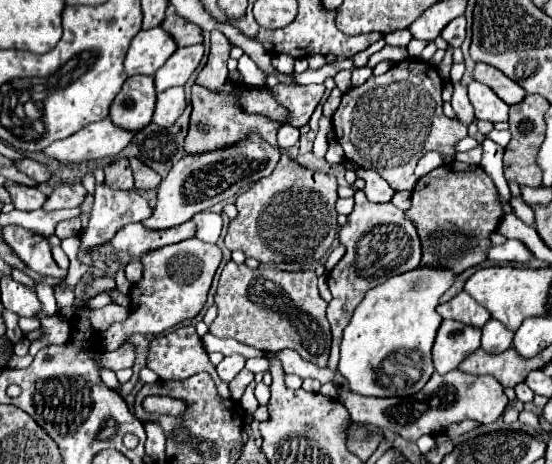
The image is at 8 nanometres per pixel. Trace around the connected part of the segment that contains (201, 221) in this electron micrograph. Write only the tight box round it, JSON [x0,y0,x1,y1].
[194,212,222,244]

